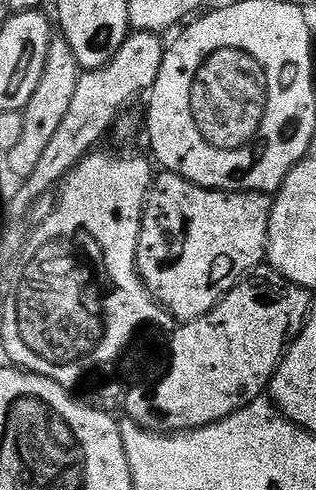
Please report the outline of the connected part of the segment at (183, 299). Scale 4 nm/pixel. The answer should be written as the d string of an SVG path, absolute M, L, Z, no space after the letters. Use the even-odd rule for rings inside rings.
M165 171L155 176L149 193L146 194L146 211L142 215L142 230L138 236L138 268L142 271L154 269L150 273L148 288L159 302L166 303L170 297L170 309L179 318L179 322L195 321L197 317L203 317L206 312L221 301L222 296L232 286L237 285L243 277L255 272L266 261L266 244L268 243L268 223L270 222L271 198L265 193L252 193L249 191L223 191L220 189L205 189L188 179L184 179L175 173Z

